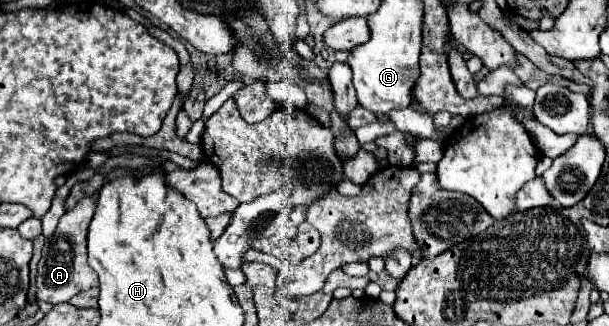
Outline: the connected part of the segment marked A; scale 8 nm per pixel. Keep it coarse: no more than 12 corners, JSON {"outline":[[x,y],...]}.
{"outline":[[98,191],[66,211],[38,261],[36,295],[58,305],[98,285],[86,261]]}

